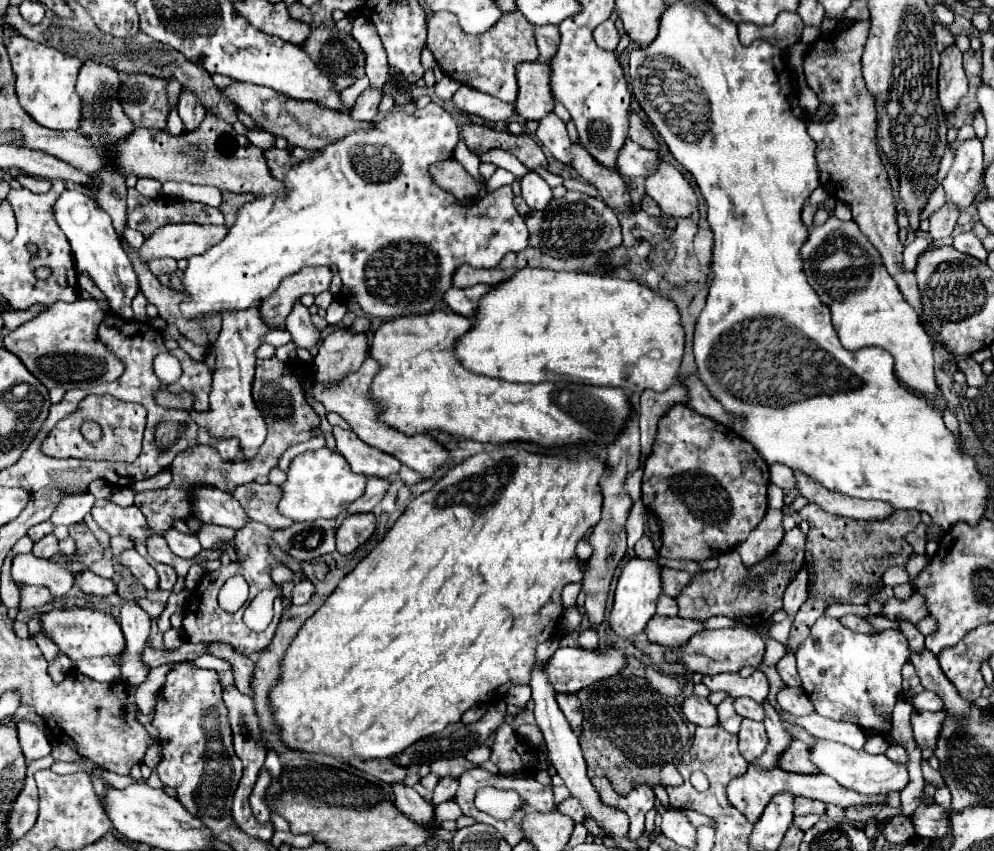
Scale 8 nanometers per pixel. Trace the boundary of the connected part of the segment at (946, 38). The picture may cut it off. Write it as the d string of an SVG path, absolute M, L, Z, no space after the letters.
M935 23L935 39L937 39L937 49L939 51L943 51L949 45L953 45L953 41L955 41L953 33L949 29L945 29L941 23Z

